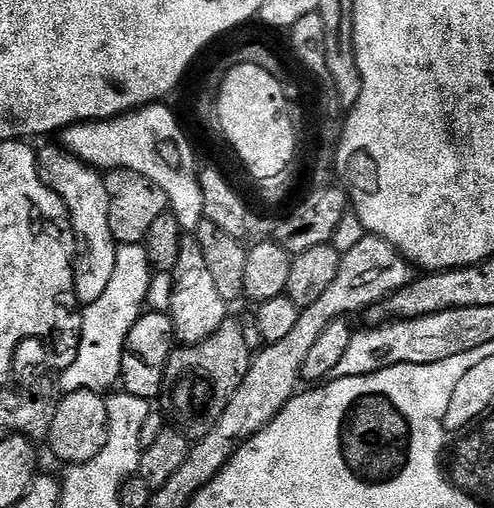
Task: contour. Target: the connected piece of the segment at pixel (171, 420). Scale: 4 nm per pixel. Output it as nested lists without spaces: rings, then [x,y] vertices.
[[[228,317],[217,333],[197,345],[176,346],[167,362],[159,398],[161,413],[170,428],[181,432],[189,441],[205,437],[216,427],[238,386],[245,381],[252,358],[253,350],[245,345],[242,325],[235,317]]]

